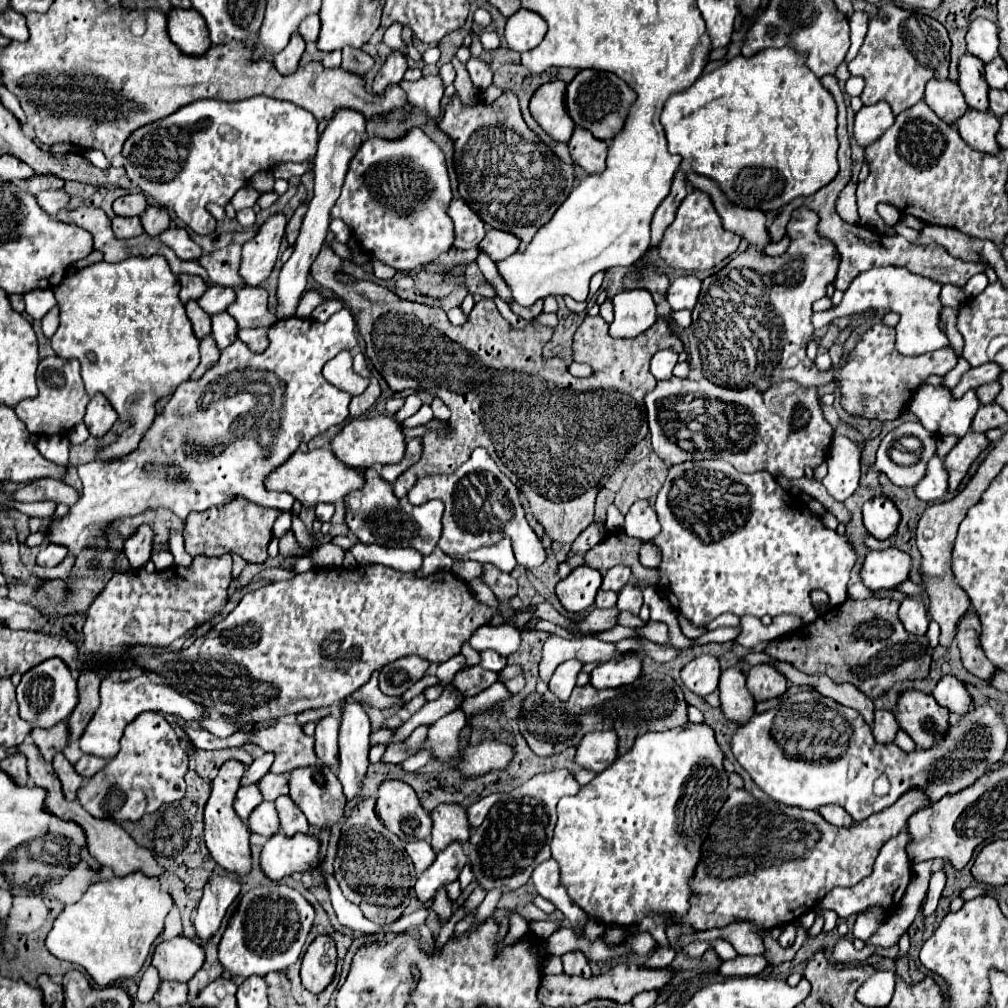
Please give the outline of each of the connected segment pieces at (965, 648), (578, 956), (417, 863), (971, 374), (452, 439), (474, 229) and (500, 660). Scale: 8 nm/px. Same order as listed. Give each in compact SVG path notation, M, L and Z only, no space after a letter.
M968 612L966 618L960 620L958 624L958 634L956 634L956 644L960 648L960 658L964 668L978 676L980 680L990 682L996 674L994 664L990 664L982 652L980 646L980 620L974 612Z
M568 952L562 956L564 962L564 972L566 974L580 974L580 976L590 976L590 966L588 960L584 958L582 952Z
M426 840L406 844L406 852L408 852L408 856L412 858L414 868L416 868L418 874L422 874L422 872L424 872L424 870L434 862L434 858L436 858L436 852L428 846Z
M984 364L984 366L976 366L976 368L970 368L962 378L960 382L954 386L952 390L952 398L962 398L962 394L966 394L970 388L976 390L978 386L984 386L984 384L990 384L994 380L1000 378L1000 366L998 364Z
M324 246L310 266L310 274L320 286L342 298L346 308L354 312L356 326L364 340L364 354L382 374L388 388L392 392L434 388L432 394L450 408L450 436L444 438L436 430L428 430L422 436L422 458L394 482L394 494L398 498L406 496L416 480L426 474L450 474L470 458L474 448L482 446L488 450L496 466L522 492L526 492L530 508L546 534L560 544L572 544L578 534L592 524L594 500L602 484L620 466L626 452L648 434L644 396L656 384L656 378L650 374L650 358L662 348L670 348L674 352L684 350L680 338L668 328L668 322L658 318L654 326L640 336L632 340L616 340L608 336L608 324L600 316L586 316L574 334L574 360L590 364L594 374L590 378L575 378L561 358L549 358L547 362L542 358L542 348L552 338L552 328L530 324L516 330L502 318L492 300L478 300L466 324L452 326L446 312L440 308L400 300L394 292L374 282L338 282L336 272L342 272L342 258Z
M454 198L450 202L448 214L454 222L454 246L452 248L456 250L476 248L478 242L486 234L482 220L468 208L468 204L462 198Z
M484 650L480 656L482 656L480 666L482 666L482 668L486 668L486 670L500 672L500 670L506 666L506 656L498 654L496 650Z

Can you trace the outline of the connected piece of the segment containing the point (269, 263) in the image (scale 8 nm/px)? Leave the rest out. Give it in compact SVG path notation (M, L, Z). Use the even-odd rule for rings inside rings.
M274 214L260 226L260 232L254 236L254 240L248 240L242 246L240 274L244 284L262 286L270 276L278 258L284 228L286 218L282 214Z

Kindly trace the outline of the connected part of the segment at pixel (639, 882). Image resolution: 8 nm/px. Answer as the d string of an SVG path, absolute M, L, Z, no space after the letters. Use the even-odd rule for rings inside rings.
M686 724L682 728L672 728L666 732L646 732L640 734L634 740L634 746L630 752L626 752L624 756L616 758L616 762L606 768L604 772L596 774L596 778L582 786L580 792L576 796L564 796L558 802L558 822L556 822L556 830L554 830L554 838L552 838L552 858L558 862L560 870L562 870L562 884L568 888L570 898L590 916L590 918L598 918L604 924L620 924L620 926L632 926L638 924L644 916L648 914L660 914L664 920L668 918L670 912L674 912L676 916L684 916L690 908L690 878L694 874L694 868L700 860L700 850L702 850L702 842L708 834L710 822L716 818L718 810L722 808L722 804L728 798L728 776L724 772L722 766L722 752L714 740L714 732L710 726L706 724Z

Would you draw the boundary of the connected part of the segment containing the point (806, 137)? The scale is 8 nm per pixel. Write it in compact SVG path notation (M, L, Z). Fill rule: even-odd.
M790 46L762 50L748 58L738 56L714 72L702 74L692 86L666 100L660 124L668 140L668 152L680 154L696 174L716 180L722 192L744 208L778 210L798 196L818 192L838 174L834 98L806 66L802 54Z

